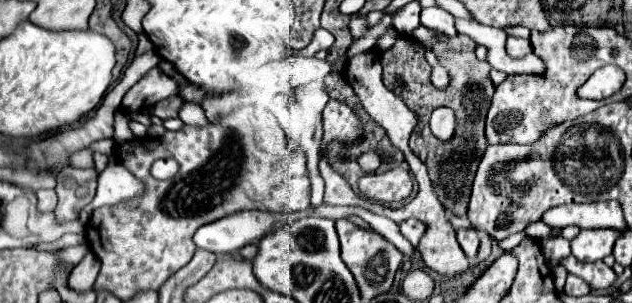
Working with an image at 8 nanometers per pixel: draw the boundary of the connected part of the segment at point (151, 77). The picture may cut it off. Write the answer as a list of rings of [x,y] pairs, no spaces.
[[[153,67],[147,71],[123,97],[123,109],[125,111],[139,111],[149,109],[157,101],[163,101],[171,95],[177,95],[177,83],[171,81],[159,67]]]

